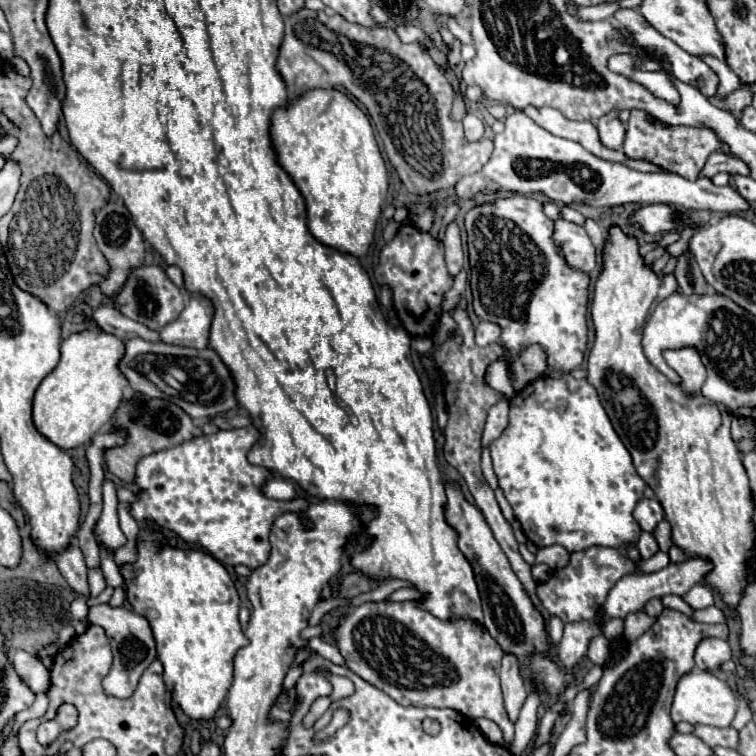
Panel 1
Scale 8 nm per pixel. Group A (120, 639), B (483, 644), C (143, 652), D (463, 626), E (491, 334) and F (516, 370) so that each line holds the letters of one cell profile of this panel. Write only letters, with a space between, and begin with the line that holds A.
A C
B D
E
F

